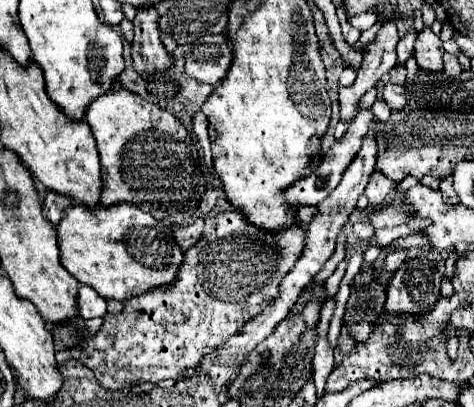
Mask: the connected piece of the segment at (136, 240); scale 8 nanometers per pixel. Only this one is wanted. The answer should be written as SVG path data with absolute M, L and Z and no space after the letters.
M76 203L64 209L64 217L56 225L60 261L70 275L74 275L82 285L90 285L92 289L96 289L104 299L126 301L152 287L160 287L174 281L178 267L182 263L182 249L176 245L172 229L172 223L158 221L150 213L130 203L116 203L110 207L100 205L96 209L88 209L88 205L84 203Z

